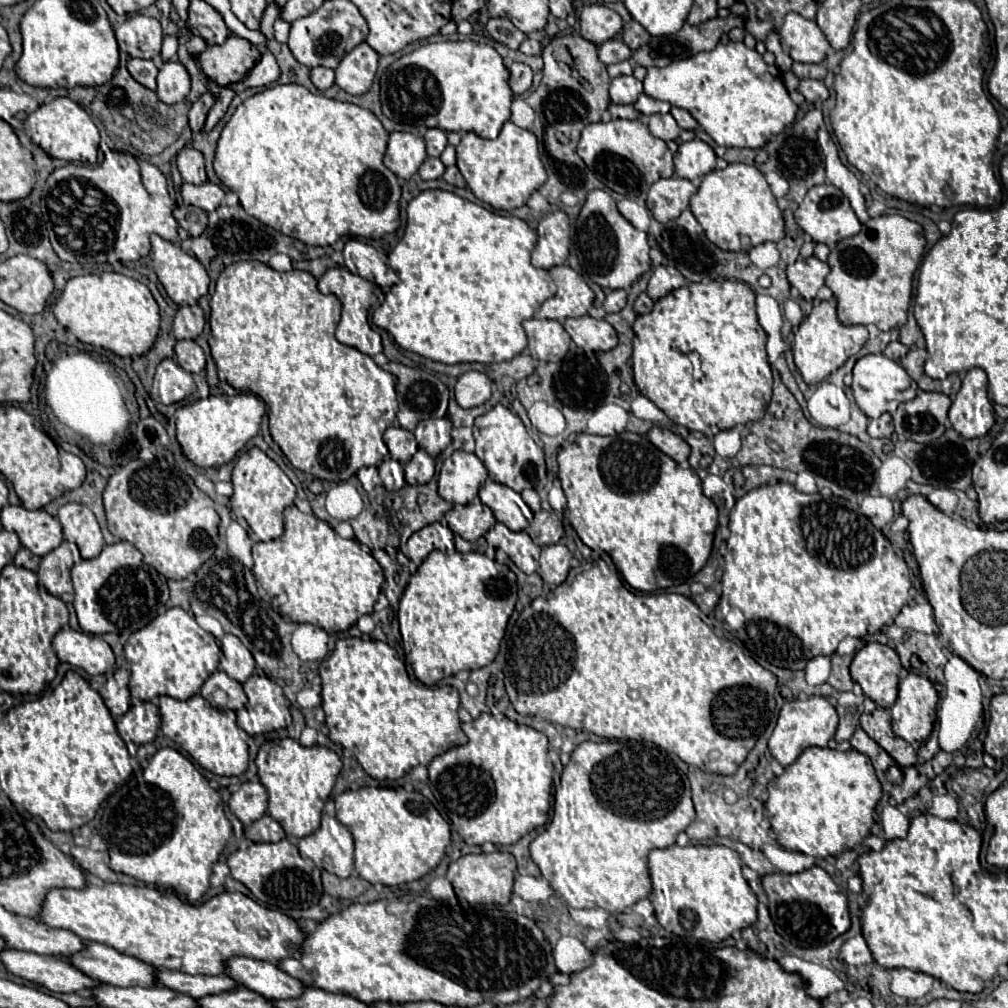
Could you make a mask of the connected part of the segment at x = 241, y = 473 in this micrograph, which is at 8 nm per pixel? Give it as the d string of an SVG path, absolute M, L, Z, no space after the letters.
M252 448L236 460L232 470L232 484L234 484L234 494L230 498L230 506L238 522L240 520L246 522L248 536L254 542L268 542L280 538L284 532L282 512L296 498L296 486L282 472L282 468L272 458L268 458L260 448Z

